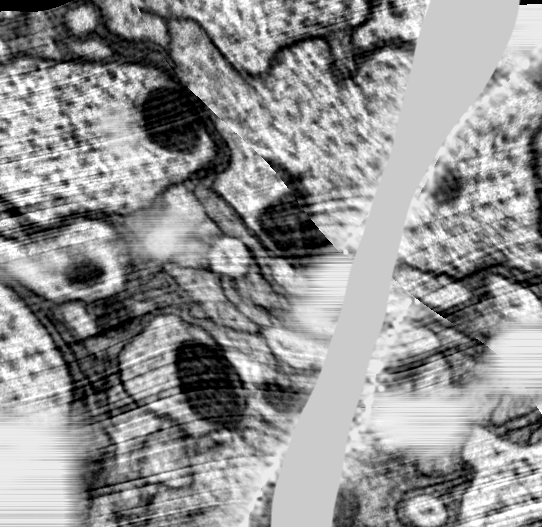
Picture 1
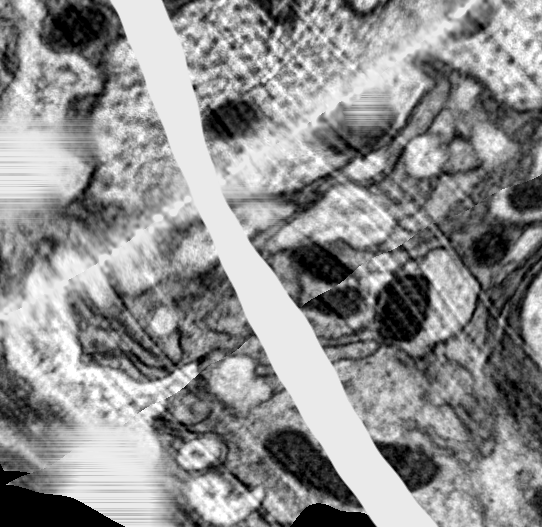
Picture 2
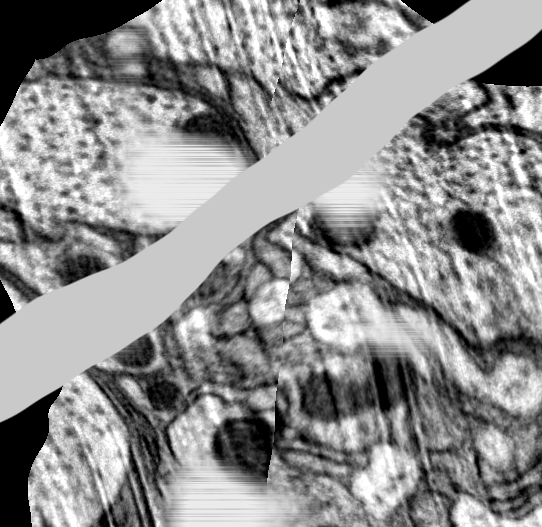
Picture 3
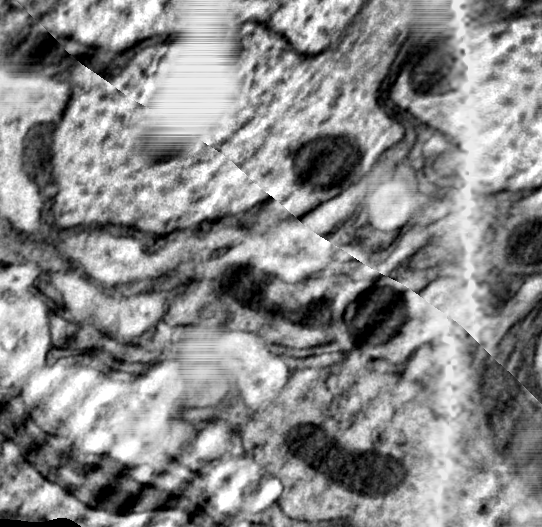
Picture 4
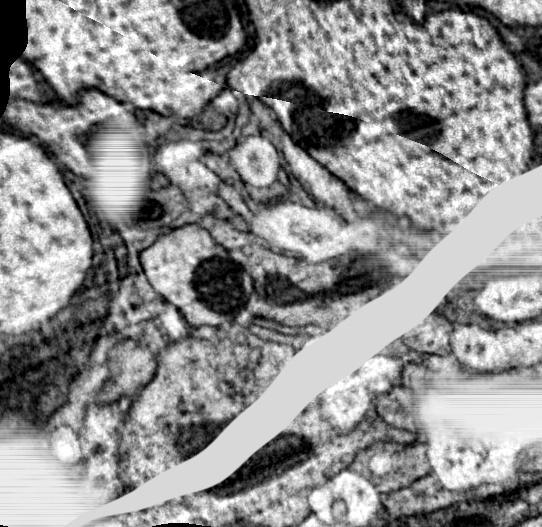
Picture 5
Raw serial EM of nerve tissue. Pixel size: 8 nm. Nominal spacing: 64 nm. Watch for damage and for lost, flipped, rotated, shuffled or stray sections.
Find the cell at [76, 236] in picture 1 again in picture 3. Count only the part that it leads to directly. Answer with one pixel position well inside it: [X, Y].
[80, 268]

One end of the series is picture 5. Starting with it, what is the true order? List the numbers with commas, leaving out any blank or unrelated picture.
5, 4, 3, 2, 1

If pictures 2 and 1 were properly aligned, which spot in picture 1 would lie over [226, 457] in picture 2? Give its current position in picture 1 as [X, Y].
[396, 517]

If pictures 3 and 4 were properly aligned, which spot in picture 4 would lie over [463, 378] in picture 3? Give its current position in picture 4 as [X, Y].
[171, 264]

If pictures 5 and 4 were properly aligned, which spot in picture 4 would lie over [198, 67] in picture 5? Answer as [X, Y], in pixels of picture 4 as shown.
[436, 125]

